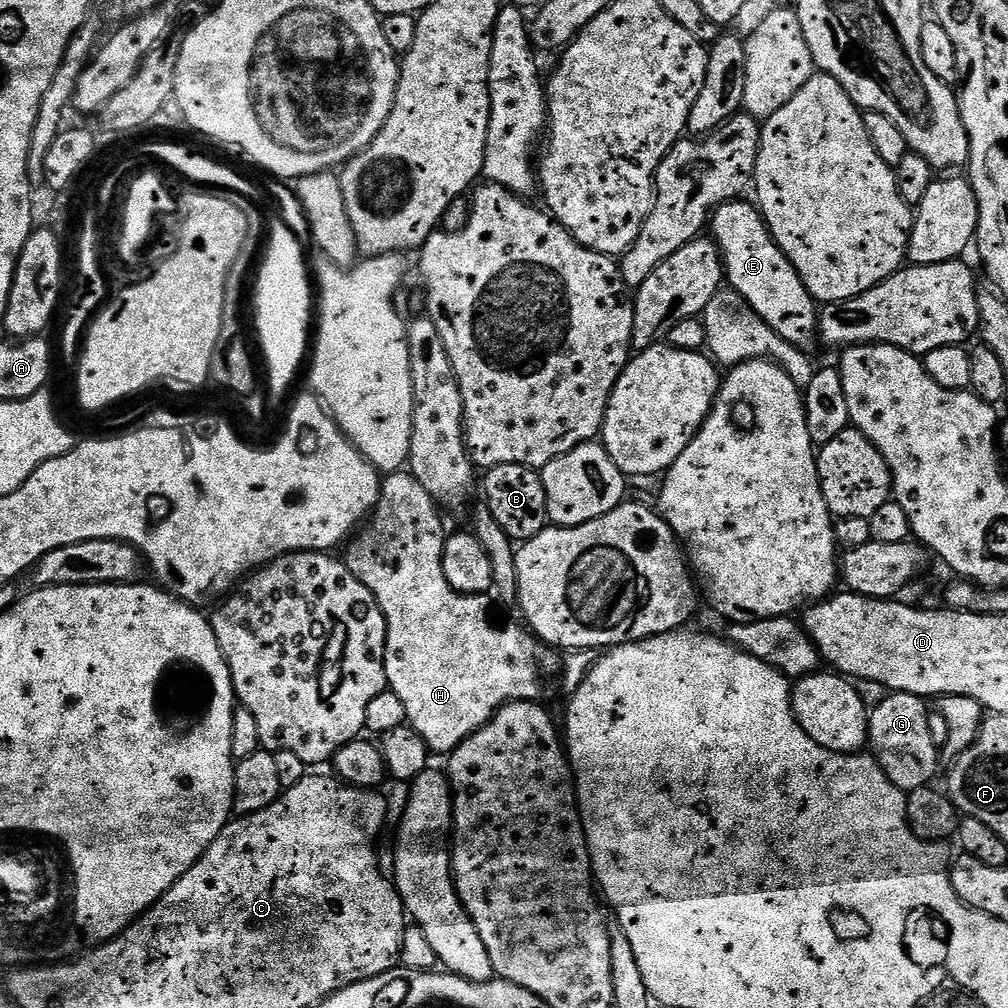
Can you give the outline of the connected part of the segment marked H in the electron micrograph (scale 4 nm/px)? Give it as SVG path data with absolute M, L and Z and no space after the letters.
M411 471L385 475L380 486L380 501L358 534L347 541L342 559L354 578L374 594L386 618L388 641L384 665L388 688L402 698L408 724L421 736L429 753L451 754L463 740L490 723L504 704L512 700L539 701L544 684L540 681L540 664L525 625L517 622L499 628L491 624L491 595L461 596L446 582L446 574L442 574L446 531L440 515L436 500L422 482L413 478Z

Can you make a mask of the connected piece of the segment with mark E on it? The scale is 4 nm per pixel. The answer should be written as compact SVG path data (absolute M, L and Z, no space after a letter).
M747 199L730 200L710 216L710 236L715 240L724 260L724 274L730 288L738 293L745 305L788 344L804 353L818 344L820 313L818 302L806 290L802 278L776 245L760 209Z

